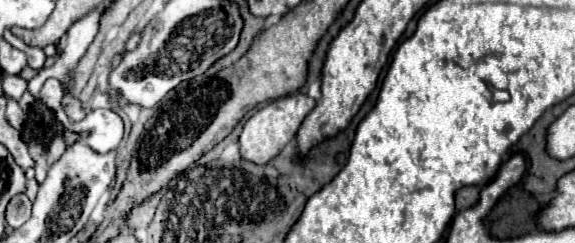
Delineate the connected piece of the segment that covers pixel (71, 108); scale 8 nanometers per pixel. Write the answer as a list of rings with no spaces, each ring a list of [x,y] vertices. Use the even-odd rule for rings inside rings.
[[[69,96],[69,98],[63,102],[63,110],[65,110],[65,114],[67,114],[69,118],[73,118],[73,120],[83,120],[83,118],[85,118],[85,108],[83,108],[83,104],[81,104],[77,98],[73,98],[73,96]]]

